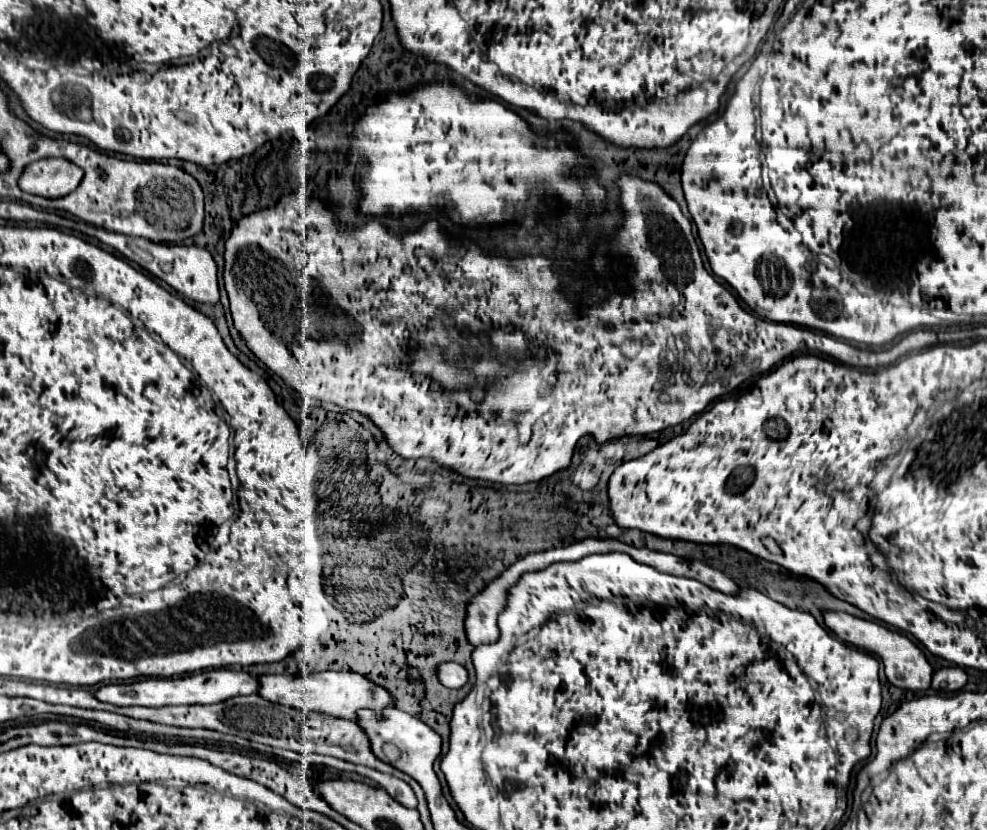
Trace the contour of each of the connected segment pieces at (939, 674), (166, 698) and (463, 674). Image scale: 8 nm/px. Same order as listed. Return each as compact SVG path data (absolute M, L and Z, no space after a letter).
M941 668L933 674L933 690L941 692L959 692L967 682L967 674L963 668Z
M205 670L183 678L145 678L129 684L107 684L95 690L95 698L115 706L179 706L179 704L209 704L233 698L237 694L257 694L257 680L247 672L233 670Z
M443 662L437 666L437 678L445 688L461 688L467 682L467 670L455 662Z

